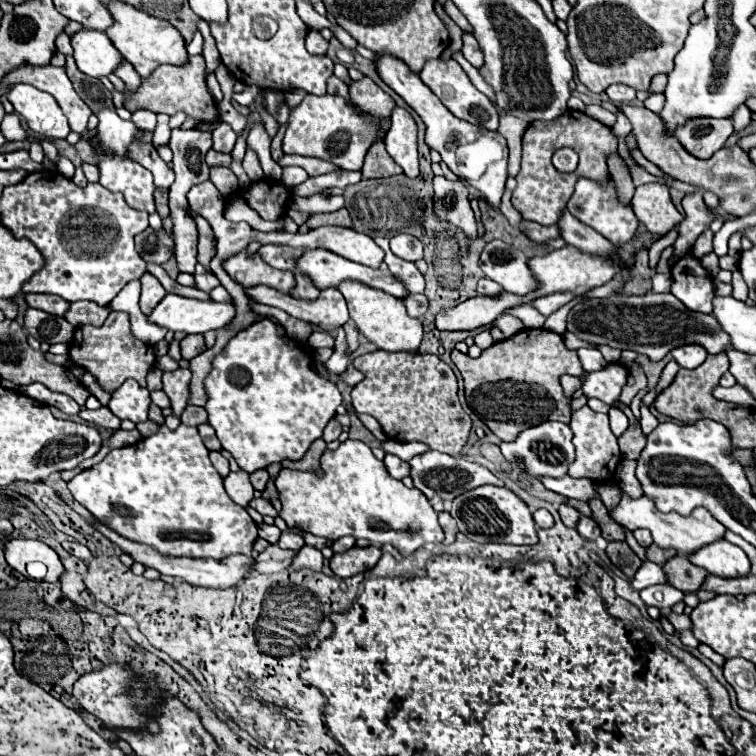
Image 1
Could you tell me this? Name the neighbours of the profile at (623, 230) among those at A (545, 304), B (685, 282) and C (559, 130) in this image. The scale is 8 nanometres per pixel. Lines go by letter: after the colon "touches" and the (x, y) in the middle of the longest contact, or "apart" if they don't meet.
A: apart
B: apart
C: touches (589, 179)

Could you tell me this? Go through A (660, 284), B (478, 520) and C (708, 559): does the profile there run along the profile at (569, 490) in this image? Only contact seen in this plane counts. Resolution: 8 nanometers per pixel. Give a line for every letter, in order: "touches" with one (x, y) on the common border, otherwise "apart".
A: apart
B: apart
C: apart

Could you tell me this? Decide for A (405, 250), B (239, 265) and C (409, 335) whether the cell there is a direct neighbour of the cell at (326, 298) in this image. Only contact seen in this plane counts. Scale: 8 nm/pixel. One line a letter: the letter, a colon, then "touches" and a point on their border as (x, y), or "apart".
A: apart
B: touches (269, 287)
C: touches (345, 301)

